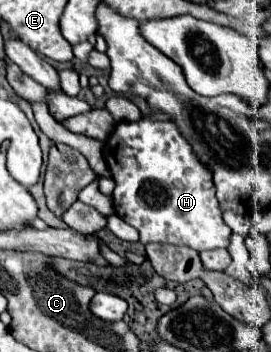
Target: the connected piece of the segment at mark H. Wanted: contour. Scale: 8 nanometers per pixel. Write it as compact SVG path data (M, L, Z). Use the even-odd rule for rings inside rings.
M150 118L120 122L104 144L104 160L116 182L114 210L140 232L142 244L168 242L198 252L228 246L232 230L222 220L212 176L176 124Z

